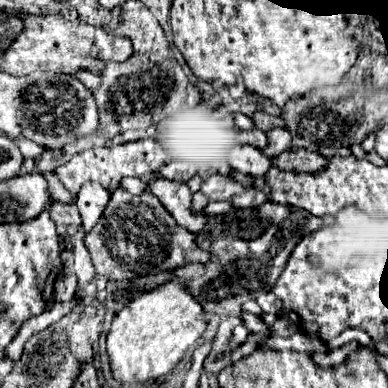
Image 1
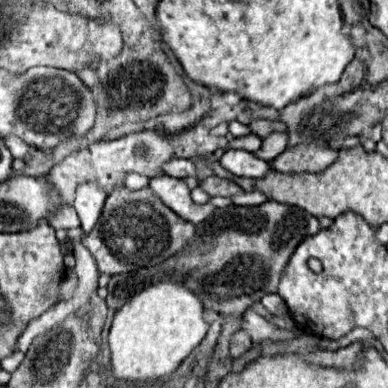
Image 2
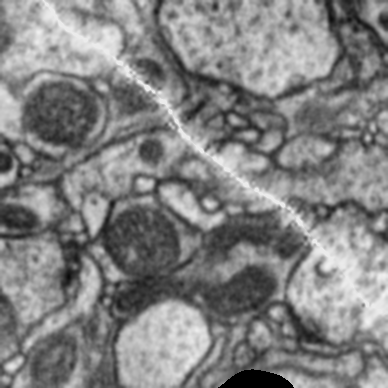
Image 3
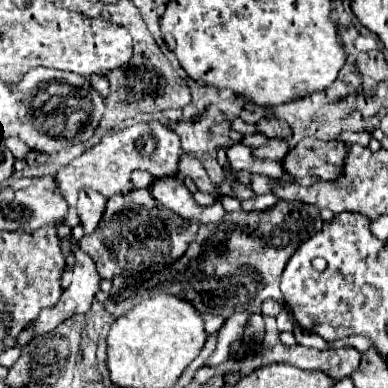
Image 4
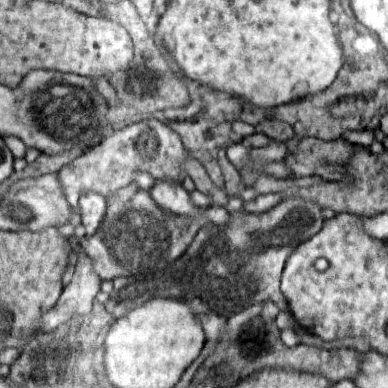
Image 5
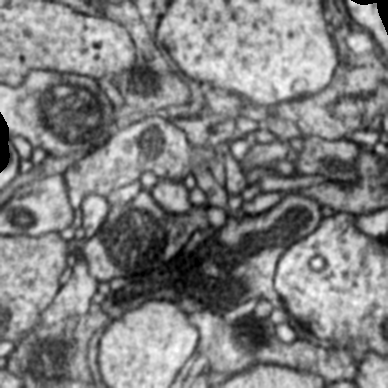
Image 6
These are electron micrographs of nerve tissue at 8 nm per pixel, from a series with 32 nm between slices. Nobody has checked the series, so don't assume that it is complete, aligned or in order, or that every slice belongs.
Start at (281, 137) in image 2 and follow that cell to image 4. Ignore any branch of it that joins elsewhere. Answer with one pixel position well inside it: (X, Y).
(276, 149)

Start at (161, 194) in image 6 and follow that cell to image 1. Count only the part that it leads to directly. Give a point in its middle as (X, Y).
(177, 200)

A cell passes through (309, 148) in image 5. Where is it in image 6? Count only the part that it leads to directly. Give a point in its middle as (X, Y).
(337, 160)

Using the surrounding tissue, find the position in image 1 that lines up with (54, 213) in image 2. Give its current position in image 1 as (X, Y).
(57, 208)

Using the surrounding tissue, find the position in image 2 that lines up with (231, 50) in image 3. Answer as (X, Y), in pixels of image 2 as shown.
(240, 62)

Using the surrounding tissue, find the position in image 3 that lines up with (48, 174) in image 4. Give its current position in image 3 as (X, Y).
(53, 180)

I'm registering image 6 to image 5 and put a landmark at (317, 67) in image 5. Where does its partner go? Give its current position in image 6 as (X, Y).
(314, 65)

